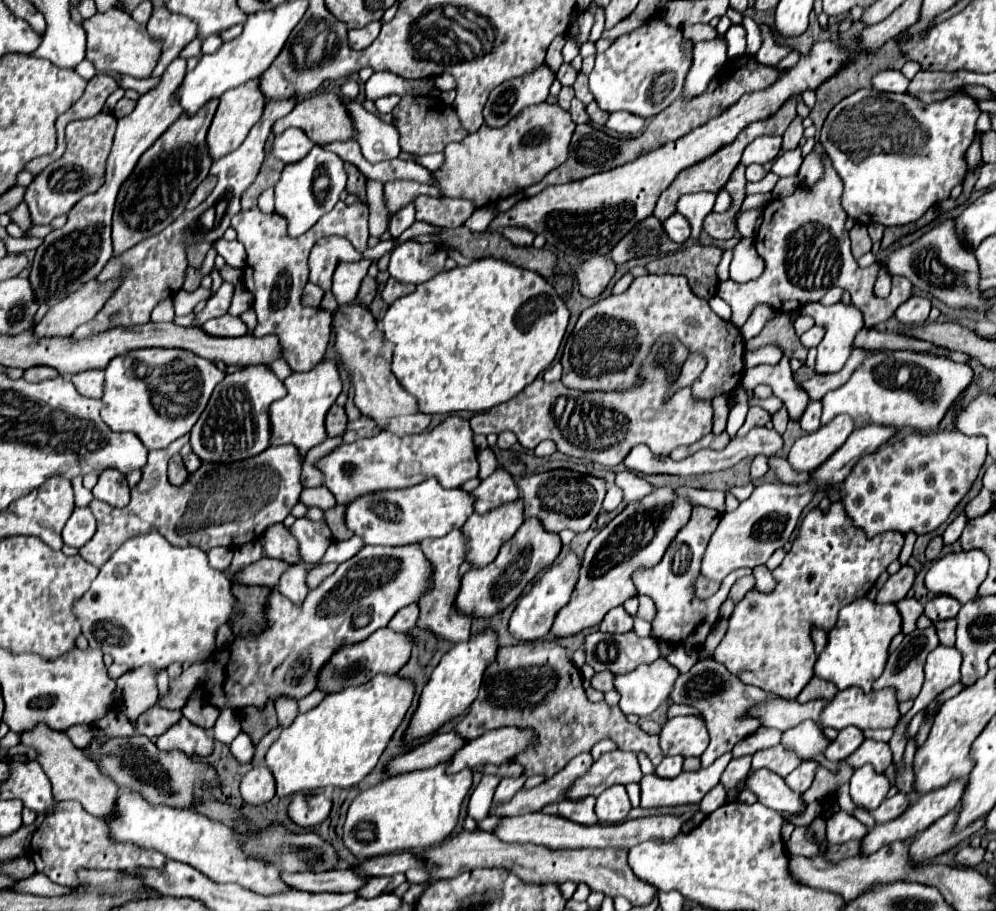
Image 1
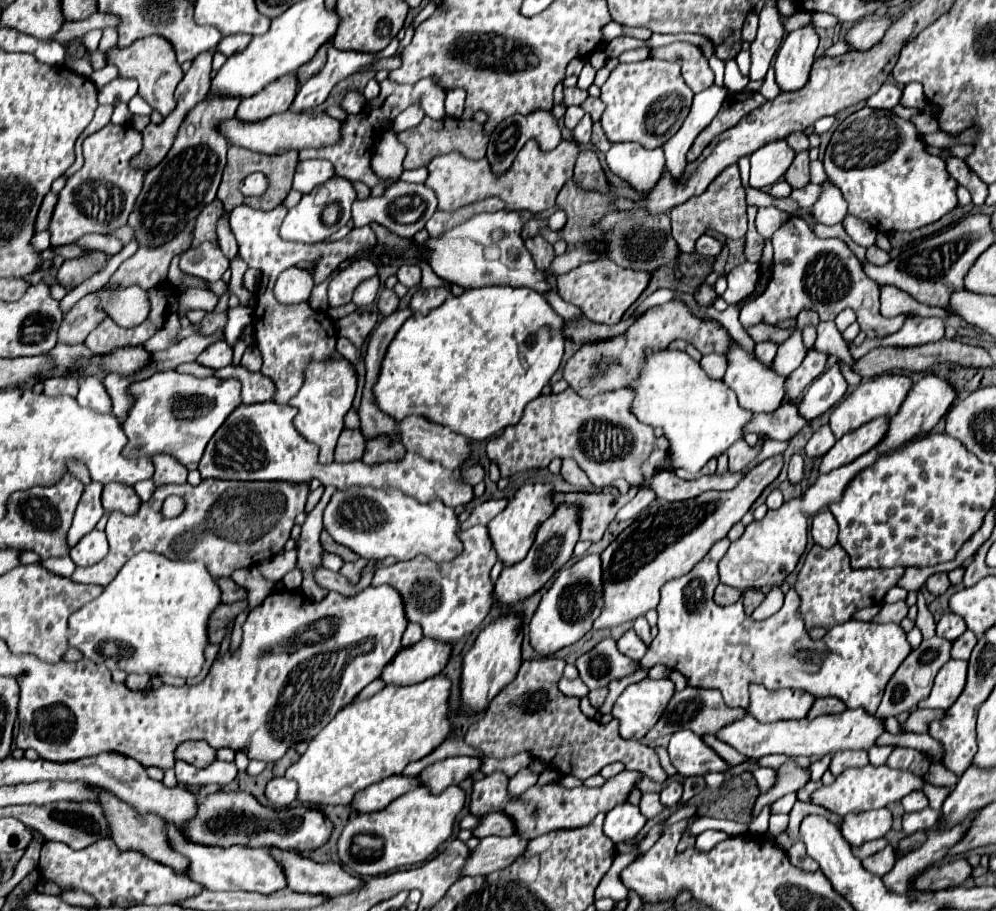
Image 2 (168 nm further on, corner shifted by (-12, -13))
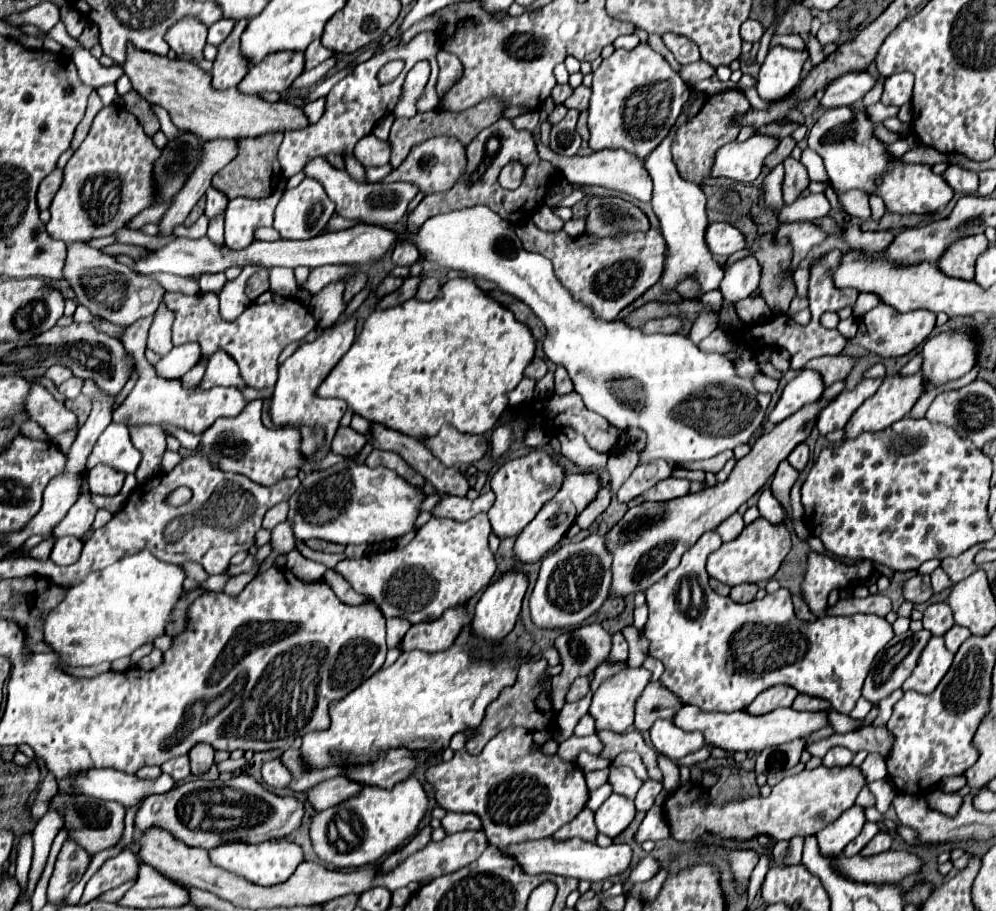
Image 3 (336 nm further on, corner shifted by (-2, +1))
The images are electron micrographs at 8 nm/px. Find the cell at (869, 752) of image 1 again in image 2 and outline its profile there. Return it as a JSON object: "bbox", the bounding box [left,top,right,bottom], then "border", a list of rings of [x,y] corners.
{"bbox":[813,764,923,816],"border":[[[867,764],[863,768],[845,770],[843,774],[839,774],[835,778],[835,782],[831,786],[821,786],[813,794],[813,802],[829,808],[831,812],[835,812],[839,816],[845,816],[849,812],[863,812],[863,810],[871,810],[871,808],[883,808],[889,802],[901,800],[905,794],[909,794],[913,790],[921,790],[921,786],[923,786],[923,780],[919,776],[913,776],[911,772],[893,770],[887,764],[883,764],[883,766]]]}

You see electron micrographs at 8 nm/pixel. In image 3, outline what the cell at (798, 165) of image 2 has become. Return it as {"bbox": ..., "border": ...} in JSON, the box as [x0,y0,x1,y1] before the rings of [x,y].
{"bbox":[783,158,809,204],"border":[[[787,158],[787,168],[785,168],[785,180],[783,180],[783,202],[785,204],[793,204],[803,190],[807,190],[809,186],[809,176],[807,176],[807,170],[805,166],[799,162],[799,160],[793,160],[793,158]]]}

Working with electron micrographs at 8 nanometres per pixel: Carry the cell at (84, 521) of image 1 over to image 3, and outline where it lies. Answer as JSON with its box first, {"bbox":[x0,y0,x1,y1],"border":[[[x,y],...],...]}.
{"bbox":[49,536,83,566],"border":[[[63,536],[63,538],[55,540],[49,558],[59,566],[69,566],[69,564],[75,564],[79,560],[81,548],[83,548],[83,544],[81,544],[79,538]]]}

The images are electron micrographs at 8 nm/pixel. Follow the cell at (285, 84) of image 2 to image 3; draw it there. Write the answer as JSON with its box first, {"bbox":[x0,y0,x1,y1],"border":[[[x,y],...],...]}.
{"bbox":[237,52,305,92],"border":[[[273,52],[259,64],[253,64],[237,86],[241,92],[283,92],[305,68],[305,52]]]}

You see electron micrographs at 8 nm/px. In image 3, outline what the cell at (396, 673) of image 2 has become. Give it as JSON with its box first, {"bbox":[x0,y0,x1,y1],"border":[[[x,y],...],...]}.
{"bbox":[401,606,471,652],"border":[[[465,606],[449,608],[445,616],[431,622],[421,622],[409,628],[401,642],[401,650],[423,650],[423,652],[441,652],[447,650],[459,632],[471,622],[471,616],[467,614]]]}

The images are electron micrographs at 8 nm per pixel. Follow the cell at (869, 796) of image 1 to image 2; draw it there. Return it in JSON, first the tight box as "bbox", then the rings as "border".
{"bbox":[841,808,893,846],"border":[[[889,808],[879,810],[867,810],[867,812],[851,812],[847,818],[843,818],[841,834],[847,838],[851,846],[861,846],[867,840],[881,838],[889,832],[893,822],[893,816]]]}

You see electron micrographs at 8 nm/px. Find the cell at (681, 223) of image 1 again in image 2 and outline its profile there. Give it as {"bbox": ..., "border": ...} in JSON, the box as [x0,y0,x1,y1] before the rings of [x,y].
{"bbox":[695,234,721,256],"border":[[[703,234],[701,238],[697,238],[697,242],[695,242],[695,252],[699,254],[699,256],[717,256],[719,252],[721,252],[721,242],[719,240],[715,240],[713,236],[707,236],[707,234]]]}

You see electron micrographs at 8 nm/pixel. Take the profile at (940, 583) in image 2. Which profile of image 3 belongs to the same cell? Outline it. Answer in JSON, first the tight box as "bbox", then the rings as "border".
{"bbox":[903,574,933,604],"border":[[[915,574],[913,578],[909,578],[909,580],[903,584],[903,598],[905,598],[907,602],[919,604],[919,602],[927,602],[931,596],[933,596],[933,590],[931,590],[931,580],[929,580],[929,576],[919,576],[919,574]]]}

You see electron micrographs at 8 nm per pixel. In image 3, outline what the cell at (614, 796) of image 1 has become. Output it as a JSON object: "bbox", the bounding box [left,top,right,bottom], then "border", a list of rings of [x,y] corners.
{"bbox":[595,794,635,838],"border":[[[611,794],[597,810],[595,824],[601,834],[609,838],[617,838],[631,824],[633,818],[635,818],[633,800],[619,794]]]}

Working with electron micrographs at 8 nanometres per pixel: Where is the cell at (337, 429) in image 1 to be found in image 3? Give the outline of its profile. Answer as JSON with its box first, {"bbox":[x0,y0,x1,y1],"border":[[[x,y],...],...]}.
{"bbox":[331,428,367,460],"border":[[[339,428],[333,442],[331,442],[331,450],[335,454],[341,454],[351,460],[361,454],[365,444],[367,444],[367,440],[361,434],[357,434],[353,428]]]}

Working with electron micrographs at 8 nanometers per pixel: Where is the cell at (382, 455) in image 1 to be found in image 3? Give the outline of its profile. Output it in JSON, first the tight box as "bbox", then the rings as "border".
{"bbox":[197,400,305,486],"border":[[[253,400],[245,406],[245,410],[239,416],[217,420],[217,424],[203,432],[203,440],[197,454],[207,454],[213,460],[213,464],[221,464],[221,470],[225,472],[243,474],[261,486],[271,486],[279,482],[287,470],[305,464],[305,460],[297,456],[301,440],[299,430],[291,426],[281,430],[265,428],[261,422],[261,406],[263,400]]]}

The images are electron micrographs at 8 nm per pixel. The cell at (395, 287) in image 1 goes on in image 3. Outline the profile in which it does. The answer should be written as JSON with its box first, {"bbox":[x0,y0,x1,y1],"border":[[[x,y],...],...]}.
{"bbox":[417,276,441,300],"border":[[[429,276],[429,278],[423,280],[423,284],[421,284],[419,292],[417,292],[417,298],[419,300],[433,300],[439,292],[441,292],[441,280]]]}

